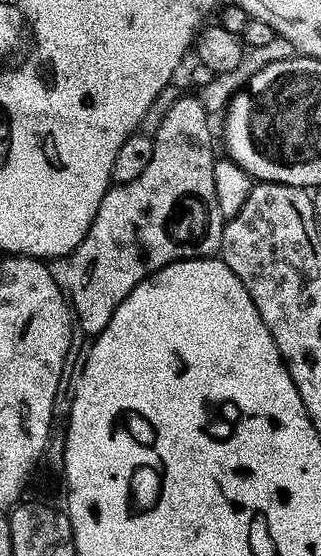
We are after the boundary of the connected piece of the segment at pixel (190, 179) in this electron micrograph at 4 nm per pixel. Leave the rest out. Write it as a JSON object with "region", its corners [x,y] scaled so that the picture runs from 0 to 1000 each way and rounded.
{"region":[[[601,174],[601,178],[558,176],[539,189],[539,196],[530,198],[526,207],[514,210],[514,218],[502,219],[498,236],[477,245],[483,254],[477,286],[464,293],[464,300],[452,304],[452,311],[442,311],[439,318],[430,318],[408,331],[358,333],[333,345],[327,362],[315,362],[315,376],[290,397],[265,433],[252,433],[252,441],[215,466],[221,471],[215,477],[215,505],[202,513],[202,523],[215,532],[215,543],[237,576],[296,572],[312,574],[324,583],[352,577],[364,556],[377,556],[377,549],[408,532],[414,520],[436,516],[452,504],[486,495],[492,487],[508,487],[542,473],[567,473],[573,466],[651,466],[692,453],[701,396],[688,383],[688,369],[676,369],[676,333],[664,327],[664,304],[676,291],[676,277],[670,279],[670,250],[657,245],[657,219],[664,219],[660,209],[645,203],[620,174]]]}

